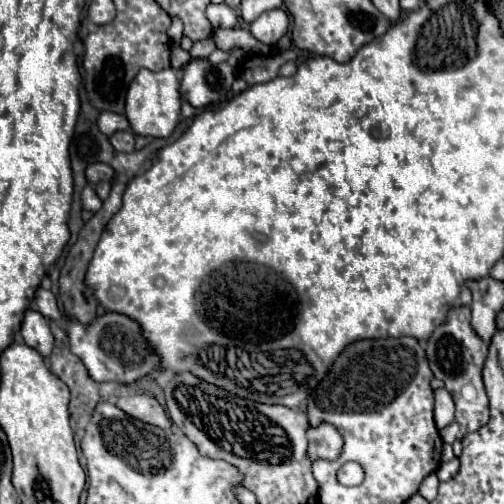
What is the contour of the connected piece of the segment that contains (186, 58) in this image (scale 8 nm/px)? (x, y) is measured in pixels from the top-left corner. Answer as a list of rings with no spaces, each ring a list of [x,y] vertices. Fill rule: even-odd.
[[[174,44],[171,48],[170,63],[174,69],[180,69],[186,65],[190,60],[191,56],[189,52],[183,50],[178,44]]]

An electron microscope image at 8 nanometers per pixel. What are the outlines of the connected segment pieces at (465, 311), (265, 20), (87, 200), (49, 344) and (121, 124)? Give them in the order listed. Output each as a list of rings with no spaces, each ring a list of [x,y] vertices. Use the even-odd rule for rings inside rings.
[[[460,305],[452,307],[446,313],[446,321],[434,329],[426,341],[426,355],[434,377],[444,381],[444,387],[454,397],[456,417],[454,421],[440,431],[444,443],[454,443],[464,439],[468,433],[484,427],[488,423],[488,397],[482,383],[482,367],[488,355],[486,343],[470,327],[470,307]]]
[[[282,9],[266,11],[248,25],[254,39],[266,45],[276,45],[278,39],[288,31],[288,15]]]
[[[86,185],[84,191],[82,191],[82,207],[88,209],[88,211],[98,211],[102,207],[102,201],[96,195],[96,191],[94,191],[92,185]]]
[[[30,309],[26,311],[20,335],[22,335],[24,343],[32,345],[32,349],[36,349],[44,359],[50,357],[50,351],[54,347],[54,337],[50,333],[48,321],[40,313],[30,311]]]
[[[100,113],[98,117],[98,127],[104,135],[112,135],[116,131],[124,131],[124,129],[129,129],[129,122],[126,117],[118,113]]]

